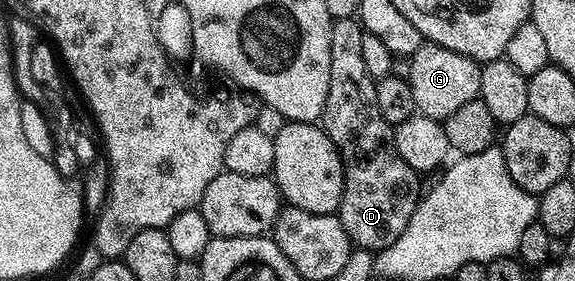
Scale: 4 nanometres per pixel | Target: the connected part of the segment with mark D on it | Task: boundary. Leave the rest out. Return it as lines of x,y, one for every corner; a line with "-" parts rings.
356,16
336,18
331,27
331,87
327,91
327,103
320,120
325,134
339,151
345,172
343,195
336,215
352,244
358,249
370,251
391,247
391,243
395,243
395,239
407,231
407,223
411,223
411,215
415,215
417,203
423,196
422,178
405,162
395,147
394,126
389,125
383,115
379,115
379,103
375,103
376,90
376,80
363,64
363,30
360,20

